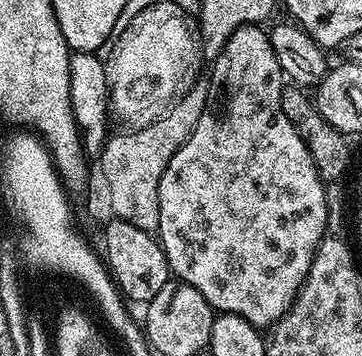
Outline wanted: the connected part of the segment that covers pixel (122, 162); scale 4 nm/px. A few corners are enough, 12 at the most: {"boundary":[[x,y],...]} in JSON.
{"boundary":[[193,80],[168,120],[107,138],[115,216],[160,227],[158,183],[208,106]]}

